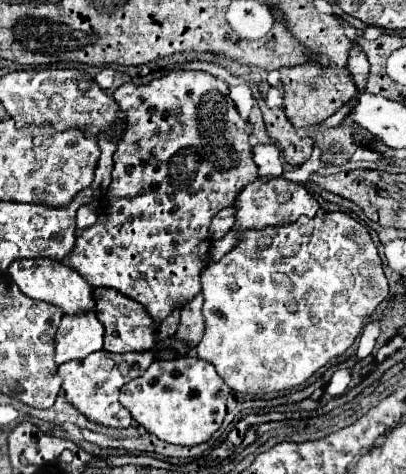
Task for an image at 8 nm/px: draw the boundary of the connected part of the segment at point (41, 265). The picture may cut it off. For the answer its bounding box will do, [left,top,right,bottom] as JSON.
[9,258,93,316]

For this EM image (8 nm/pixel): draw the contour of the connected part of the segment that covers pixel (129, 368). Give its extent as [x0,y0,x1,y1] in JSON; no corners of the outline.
[58,350,155,428]

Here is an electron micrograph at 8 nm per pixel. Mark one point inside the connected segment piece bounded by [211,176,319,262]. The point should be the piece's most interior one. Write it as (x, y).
(275, 202)

